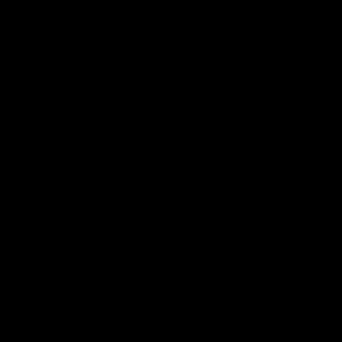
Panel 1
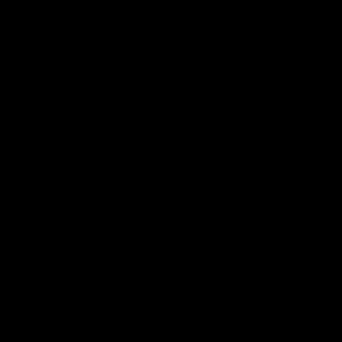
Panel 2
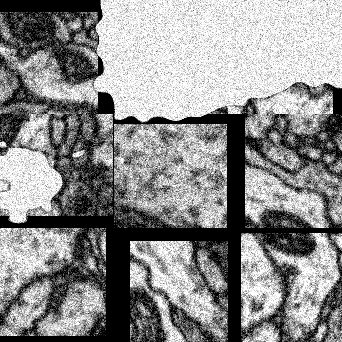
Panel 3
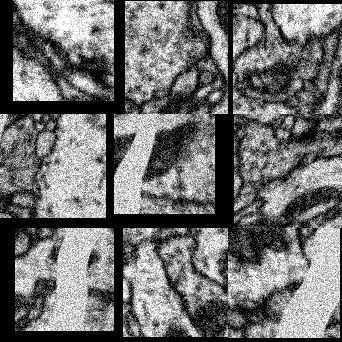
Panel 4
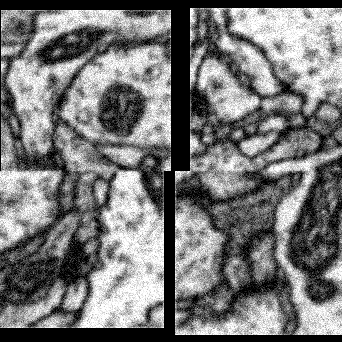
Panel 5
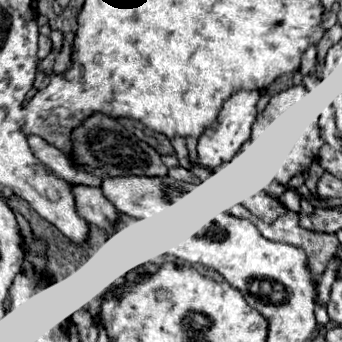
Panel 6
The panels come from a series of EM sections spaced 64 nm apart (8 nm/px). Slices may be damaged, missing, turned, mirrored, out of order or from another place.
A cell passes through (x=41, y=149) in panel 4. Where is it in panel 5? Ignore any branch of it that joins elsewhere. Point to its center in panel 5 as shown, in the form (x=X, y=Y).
(x=102, y=188)

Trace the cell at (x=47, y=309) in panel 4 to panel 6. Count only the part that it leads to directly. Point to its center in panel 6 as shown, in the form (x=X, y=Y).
(x=176, y=320)

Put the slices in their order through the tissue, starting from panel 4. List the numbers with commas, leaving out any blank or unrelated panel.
4, 5, 3, 6

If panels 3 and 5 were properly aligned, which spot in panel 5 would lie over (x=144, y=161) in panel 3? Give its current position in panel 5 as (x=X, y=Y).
(x=17, y=198)

